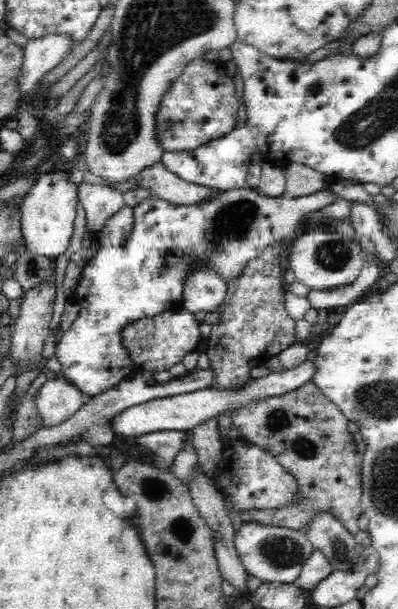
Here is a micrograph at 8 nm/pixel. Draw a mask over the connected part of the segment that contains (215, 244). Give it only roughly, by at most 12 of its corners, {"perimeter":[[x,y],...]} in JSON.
{"perimeter":[[330,191],[148,196],[84,262],[55,354],[91,397],[136,373],[118,330],[227,284]]}

